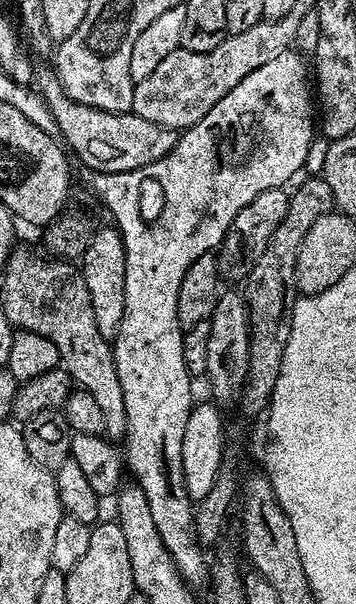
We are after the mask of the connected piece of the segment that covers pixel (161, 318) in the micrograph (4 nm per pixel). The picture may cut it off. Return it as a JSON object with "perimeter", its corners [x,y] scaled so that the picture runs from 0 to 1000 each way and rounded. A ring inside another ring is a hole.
{"perimeter":[[[806,86],[781,89],[756,104],[736,106],[728,116],[708,118],[691,126],[652,151],[635,152],[629,159],[553,204],[520,214],[503,224],[494,242],[463,258],[444,263],[441,268],[421,270],[410,276],[393,276],[360,286],[329,288],[323,293],[309,288],[261,286],[258,308],[270,313],[270,321],[287,333],[303,334],[315,328],[315,361],[323,379],[348,397],[348,477],[343,492],[348,497],[348,522],[343,536],[331,543],[315,573],[315,588],[326,598],[326,614],[331,616],[331,636],[343,636],[343,662],[354,666],[354,727],[360,725],[360,772],[371,776],[379,803],[410,815],[410,828],[421,828],[421,848],[433,854],[433,868],[444,881],[455,886],[455,901],[483,916],[489,934],[500,947],[514,954],[517,962],[539,974],[556,974],[573,964],[581,965],[590,957],[590,930],[573,925],[567,902],[551,886],[542,866],[545,833],[531,825],[517,806],[517,783],[506,767],[506,750],[511,748],[511,715],[522,715],[522,695],[534,689],[545,671],[539,659],[539,636],[545,626],[528,619],[522,603],[514,599],[514,556],[520,548],[500,530],[500,477],[511,477],[511,457],[522,457],[522,444],[556,430],[556,424],[598,419],[618,399],[643,392],[652,371],[666,358],[713,325],[725,325],[750,315],[778,313],[781,305],[798,305],[809,300],[826,285],[837,285],[860,265],[860,252],[871,252],[871,238],[882,227],[876,217],[876,202],[882,209],[882,156],[871,147],[871,116],[854,111],[857,98],[840,88]]]}

